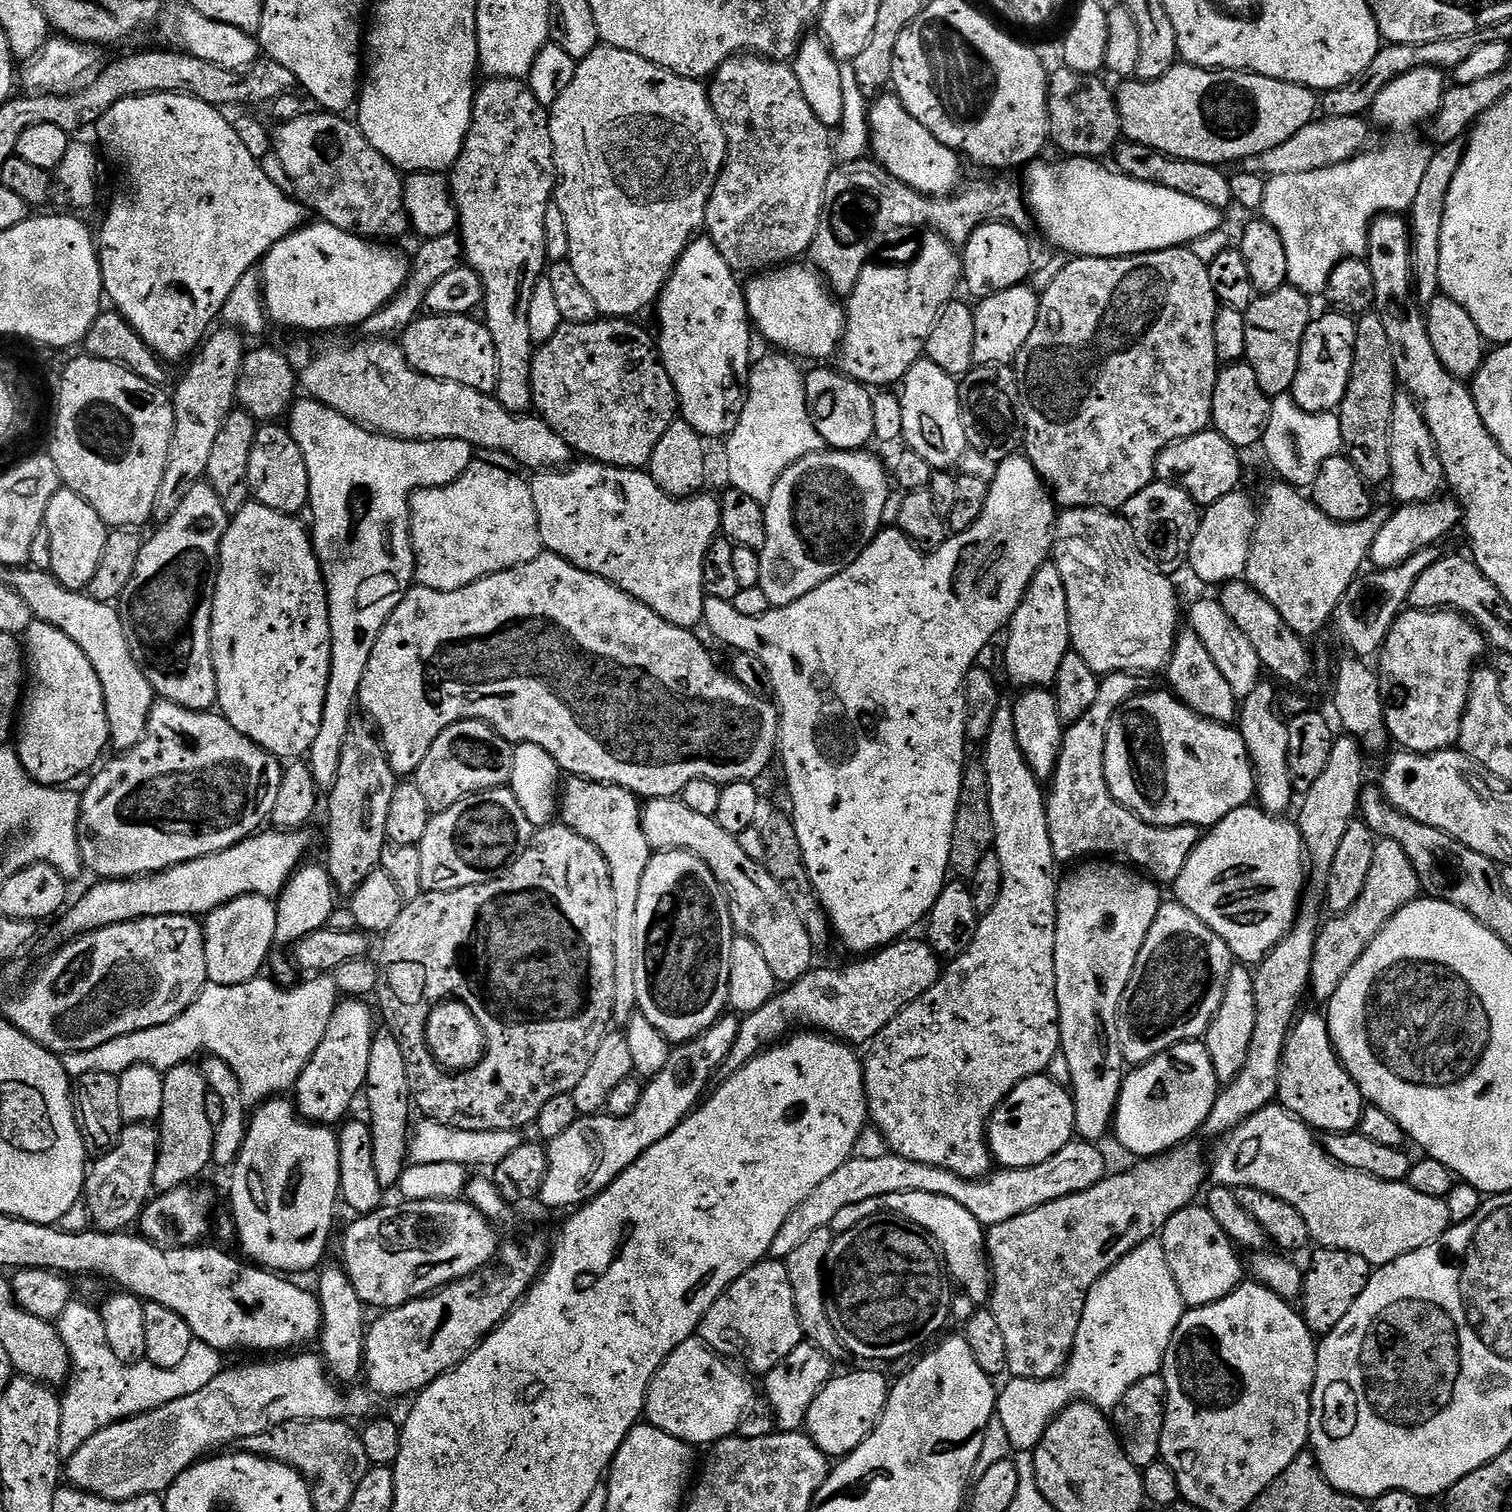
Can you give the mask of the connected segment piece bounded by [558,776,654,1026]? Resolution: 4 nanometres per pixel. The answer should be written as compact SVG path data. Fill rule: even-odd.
M573 776L565 779L559 793L559 819L567 828L572 828L579 836L594 842L610 866L610 882L614 886L614 1010L613 1021L626 1026L632 1016L637 1015L638 990L636 989L636 943L634 943L634 926L638 918L638 893L642 891L642 874L653 856L652 847L646 842L642 826L641 801L630 790L617 784L603 784L597 780L588 780L585 776Z

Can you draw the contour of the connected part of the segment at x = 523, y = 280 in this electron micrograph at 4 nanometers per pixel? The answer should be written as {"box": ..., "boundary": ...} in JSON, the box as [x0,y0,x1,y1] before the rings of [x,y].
{"box":[450,78,556,414],"boundary":[[[488,78],[477,87],[476,98],[472,101],[472,121],[468,127],[468,133],[464,139],[462,150],[458,154],[456,163],[450,169],[450,183],[452,186],[452,201],[456,203],[456,215],[458,217],[458,235],[464,241],[464,260],[467,267],[473,268],[482,278],[484,287],[484,303],[482,305],[482,322],[490,330],[490,338],[494,338],[494,354],[498,354],[498,382],[496,383],[496,401],[506,410],[528,414],[533,411],[532,387],[530,386],[530,370],[532,369],[532,353],[534,345],[530,338],[530,298],[534,294],[534,286],[542,279],[549,263],[546,254],[546,210],[553,203],[556,191],[556,167],[552,161],[552,143],[550,142],[550,126],[548,125],[548,112],[545,105],[534,98],[534,94],[523,79],[501,80]]]}

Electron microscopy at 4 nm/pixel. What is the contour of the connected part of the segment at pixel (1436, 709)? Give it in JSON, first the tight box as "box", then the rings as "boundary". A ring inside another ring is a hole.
{"box":[1378,610,1486,752],"boundary":[[[1405,610],[1397,616],[1378,653],[1380,694],[1384,698],[1384,726],[1389,737],[1410,752],[1446,752],[1459,741],[1462,718],[1468,708],[1468,695],[1474,669],[1484,656],[1486,641],[1480,629],[1466,616],[1451,610]]]}

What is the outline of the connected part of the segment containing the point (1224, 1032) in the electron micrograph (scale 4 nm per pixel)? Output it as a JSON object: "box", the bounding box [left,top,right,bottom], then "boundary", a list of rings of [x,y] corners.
{"box":[1202,963,1254,1085],"boundary":[[[1233,963],[1226,988],[1222,994],[1222,1004],[1218,1012],[1212,1016],[1207,1032],[1202,1037],[1202,1043],[1208,1047],[1210,1062],[1214,1062],[1214,1074],[1221,1085],[1229,1084],[1246,1064],[1246,1054],[1250,1048],[1250,1038],[1254,1038],[1254,972],[1243,963]]]}

